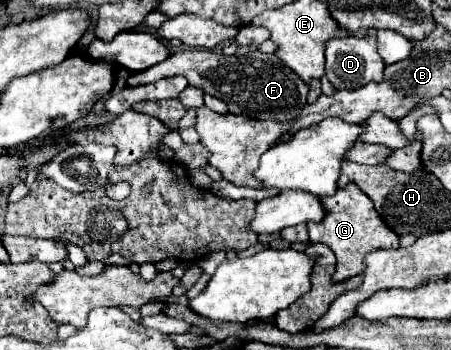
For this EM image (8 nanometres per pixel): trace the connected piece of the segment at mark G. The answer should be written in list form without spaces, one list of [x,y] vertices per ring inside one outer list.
[[[347,184],[345,188],[339,188],[331,198],[321,198],[321,204],[327,210],[325,218],[319,224],[313,224],[313,222],[307,224],[307,230],[309,230],[311,242],[325,244],[335,252],[337,270],[333,274],[333,282],[345,282],[351,276],[363,274],[363,268],[365,268],[363,258],[371,250],[399,246],[399,238],[391,234],[391,230],[383,224],[377,210],[373,208],[373,202],[355,184]]]

